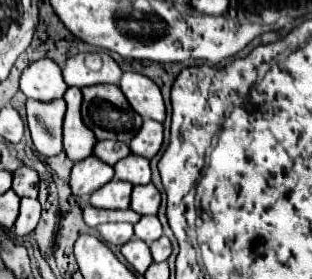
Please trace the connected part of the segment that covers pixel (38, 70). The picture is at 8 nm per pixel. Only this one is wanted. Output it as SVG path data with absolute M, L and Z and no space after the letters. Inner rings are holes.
M40 59L28 65L20 77L20 91L28 99L36 101L54 101L60 99L66 91L60 67L52 59Z

